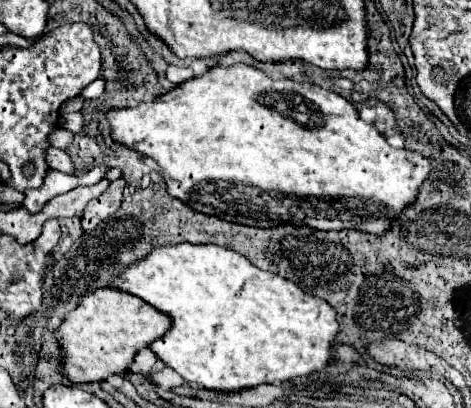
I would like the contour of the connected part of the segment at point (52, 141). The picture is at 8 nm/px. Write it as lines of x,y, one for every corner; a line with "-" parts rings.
56,128
56,130
48,136
48,144
54,146
54,148
66,150
66,144
70,142
70,136
74,136
74,134
68,132
68,130
64,130
64,128

